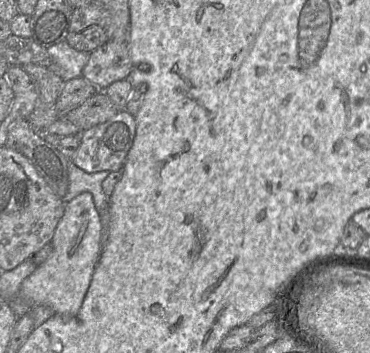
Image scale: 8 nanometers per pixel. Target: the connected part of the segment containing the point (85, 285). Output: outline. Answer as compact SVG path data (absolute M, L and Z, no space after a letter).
M83 192L65 203L64 214L55 229L51 244L53 247L51 255L22 282L19 294L34 306L45 305L51 308L54 314L73 317L79 312L89 289L103 244L103 218L97 211L93 196L89 192Z

